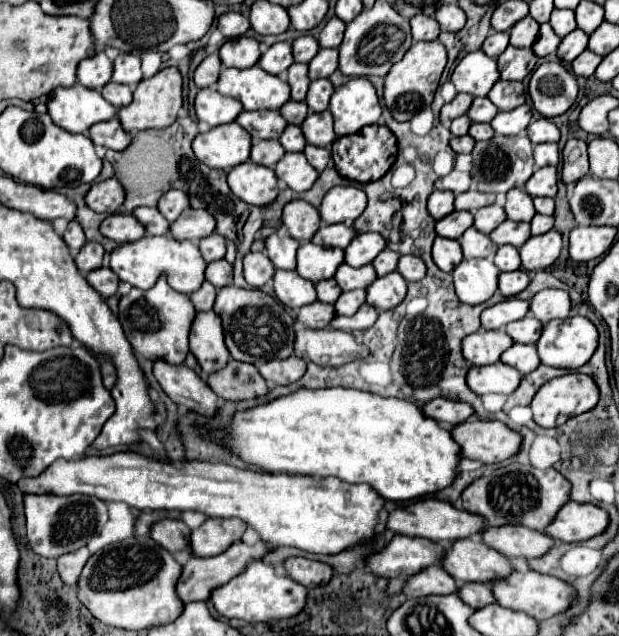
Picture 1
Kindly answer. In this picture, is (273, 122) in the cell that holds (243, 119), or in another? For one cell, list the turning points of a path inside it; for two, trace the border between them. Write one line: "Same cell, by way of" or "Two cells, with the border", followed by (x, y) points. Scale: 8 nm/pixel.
Same cell, by way of (255, 119)

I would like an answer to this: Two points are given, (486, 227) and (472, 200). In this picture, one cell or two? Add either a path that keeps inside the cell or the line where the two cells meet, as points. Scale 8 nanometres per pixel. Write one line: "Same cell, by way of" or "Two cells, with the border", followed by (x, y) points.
Two cells, with the border (473, 213), (476, 213), (478, 210), (480, 210), (480, 208), (484, 208), (484, 206), (491, 206), (492, 204), (494, 204), (496, 201), (497, 194)

